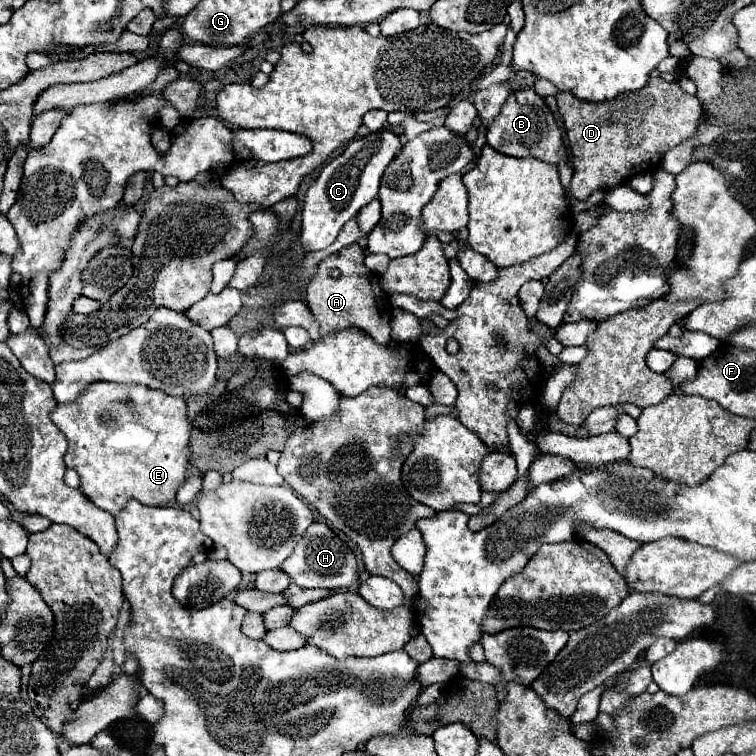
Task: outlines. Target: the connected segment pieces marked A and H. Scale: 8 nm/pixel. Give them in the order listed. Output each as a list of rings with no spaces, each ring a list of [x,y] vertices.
[[[348,245],[342,253],[334,253],[334,257],[326,257],[316,275],[310,279],[306,287],[308,307],[320,323],[320,335],[332,335],[348,327],[362,329],[370,335],[378,345],[388,345],[390,341],[390,303],[388,295],[380,287],[380,279],[376,273],[366,269],[364,251],[360,245]]]
[[[312,523],[310,529],[302,535],[302,541],[294,547],[294,553],[280,565],[280,569],[298,585],[298,587],[324,587],[324,589],[350,589],[358,591],[358,573],[356,557],[350,547],[330,531],[326,523]]]

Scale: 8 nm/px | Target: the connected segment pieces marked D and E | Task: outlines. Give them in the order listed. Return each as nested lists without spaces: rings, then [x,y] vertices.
[[[660,77],[650,79],[644,89],[622,93],[612,101],[592,103],[562,91],[556,99],[574,167],[568,191],[578,201],[586,201],[596,189],[622,185],[642,171],[658,171],[664,153],[692,137],[704,113],[696,97],[682,91],[678,83],[666,83]]]
[[[92,383],[76,401],[58,405],[52,411],[52,421],[68,439],[64,463],[68,469],[74,469],[80,475],[80,491],[96,507],[112,515],[118,515],[128,499],[162,507],[176,497],[176,491],[188,479],[190,425],[186,419],[186,401],[182,397],[170,397],[144,385]]]

